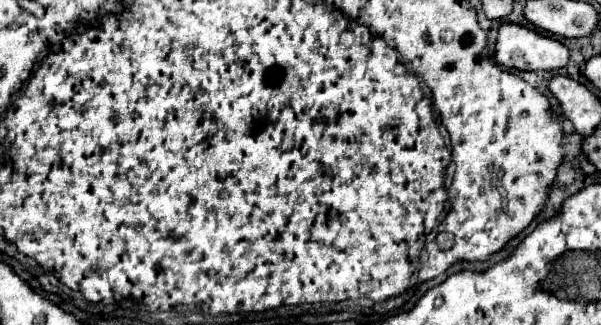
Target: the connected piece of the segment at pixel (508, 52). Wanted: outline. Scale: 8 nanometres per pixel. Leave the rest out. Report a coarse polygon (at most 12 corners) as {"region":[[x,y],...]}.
{"region":[[516,23],[498,29],[494,59],[518,71],[552,71],[568,47]]}

